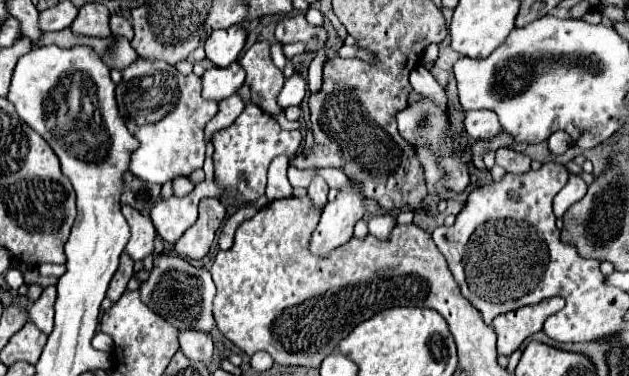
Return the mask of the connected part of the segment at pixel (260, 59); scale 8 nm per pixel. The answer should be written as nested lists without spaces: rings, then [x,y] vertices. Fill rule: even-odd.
[[[262,40],[250,46],[238,60],[238,66],[246,72],[246,80],[236,94],[246,104],[260,106],[272,118],[282,114],[278,94],[284,86],[284,74],[270,60],[270,42]]]

